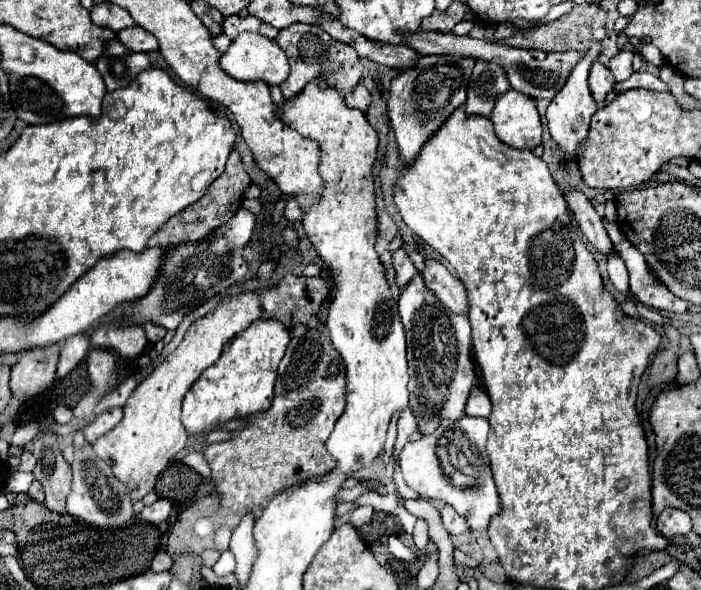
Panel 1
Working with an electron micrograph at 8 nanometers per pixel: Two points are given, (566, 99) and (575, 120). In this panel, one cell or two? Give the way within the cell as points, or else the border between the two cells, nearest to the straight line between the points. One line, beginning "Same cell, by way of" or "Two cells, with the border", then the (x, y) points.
Same cell, by way of (571, 110)

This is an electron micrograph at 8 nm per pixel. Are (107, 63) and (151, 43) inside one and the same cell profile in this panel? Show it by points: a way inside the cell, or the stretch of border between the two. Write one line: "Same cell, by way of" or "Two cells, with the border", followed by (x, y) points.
Two cells, with the border (116, 38), (119, 39), (121, 43), (124, 43), (130, 50), (136, 52), (146, 52)

